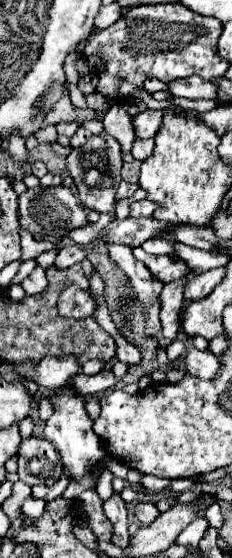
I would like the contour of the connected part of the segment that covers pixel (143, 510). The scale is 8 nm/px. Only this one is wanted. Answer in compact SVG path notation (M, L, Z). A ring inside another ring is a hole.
M137 503L135 505L135 517L143 523L143 525L149 525L155 517L159 515L157 507L153 503Z

